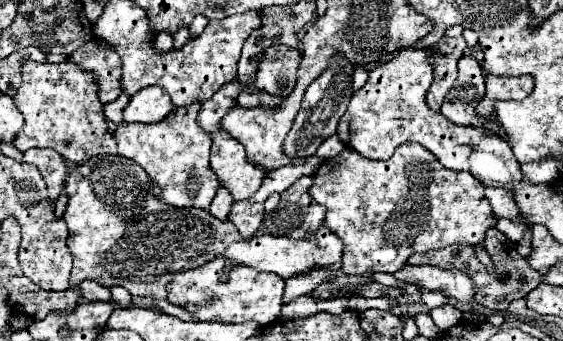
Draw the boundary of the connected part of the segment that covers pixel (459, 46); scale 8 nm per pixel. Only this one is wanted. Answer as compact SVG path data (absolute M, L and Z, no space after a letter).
M441 38L437 44L427 48L427 58L433 68L433 84L427 92L427 106L431 110L439 110L447 92L451 90L457 78L457 62L465 54L465 40L459 38Z

